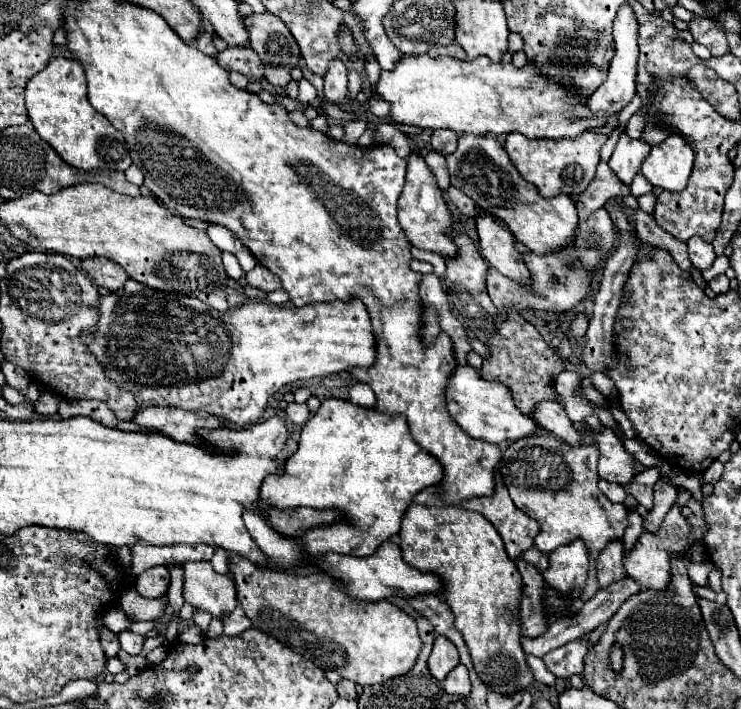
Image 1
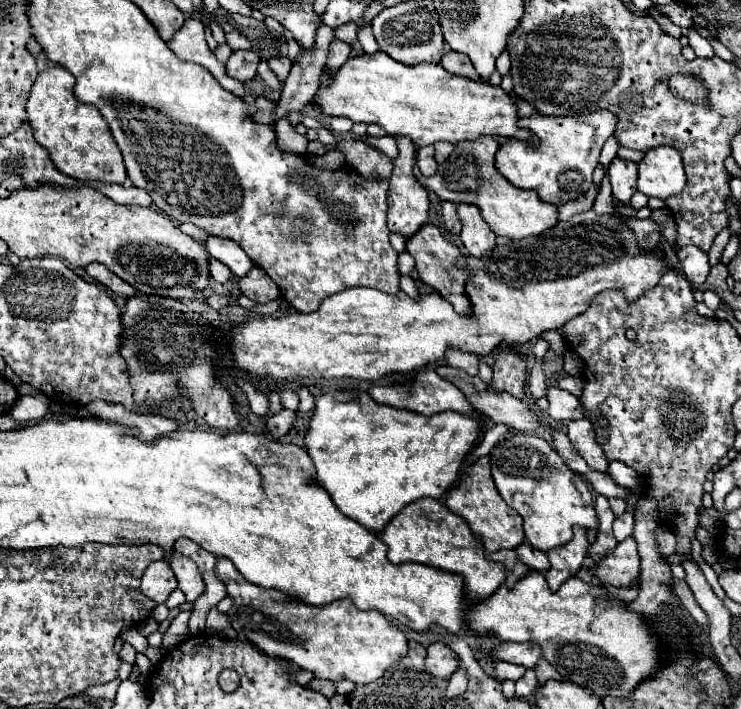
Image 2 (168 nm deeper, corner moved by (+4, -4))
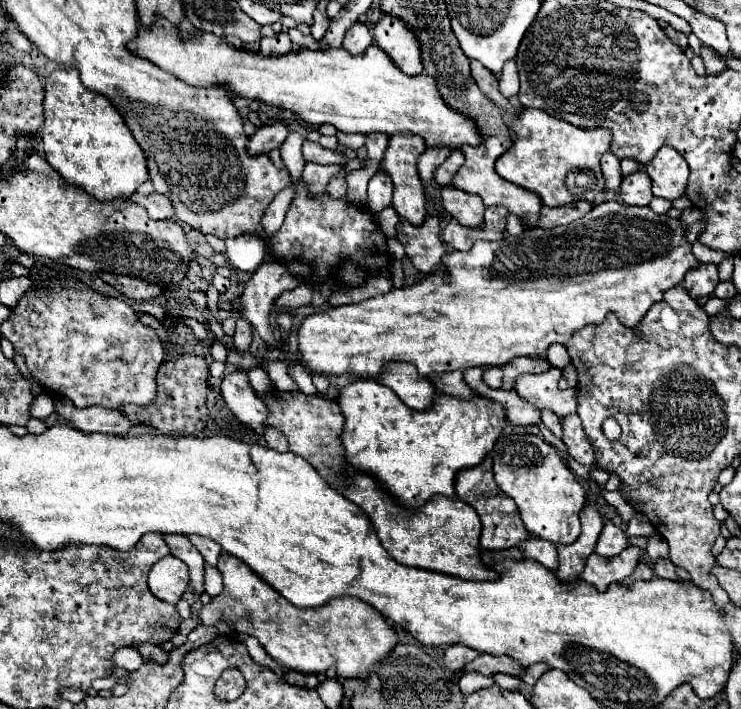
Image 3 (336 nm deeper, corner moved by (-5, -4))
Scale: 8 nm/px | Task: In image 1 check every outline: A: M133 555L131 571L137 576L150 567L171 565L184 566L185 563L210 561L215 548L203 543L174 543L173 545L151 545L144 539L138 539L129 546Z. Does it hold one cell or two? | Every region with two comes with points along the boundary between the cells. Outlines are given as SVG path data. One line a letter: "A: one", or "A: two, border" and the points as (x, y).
A: one

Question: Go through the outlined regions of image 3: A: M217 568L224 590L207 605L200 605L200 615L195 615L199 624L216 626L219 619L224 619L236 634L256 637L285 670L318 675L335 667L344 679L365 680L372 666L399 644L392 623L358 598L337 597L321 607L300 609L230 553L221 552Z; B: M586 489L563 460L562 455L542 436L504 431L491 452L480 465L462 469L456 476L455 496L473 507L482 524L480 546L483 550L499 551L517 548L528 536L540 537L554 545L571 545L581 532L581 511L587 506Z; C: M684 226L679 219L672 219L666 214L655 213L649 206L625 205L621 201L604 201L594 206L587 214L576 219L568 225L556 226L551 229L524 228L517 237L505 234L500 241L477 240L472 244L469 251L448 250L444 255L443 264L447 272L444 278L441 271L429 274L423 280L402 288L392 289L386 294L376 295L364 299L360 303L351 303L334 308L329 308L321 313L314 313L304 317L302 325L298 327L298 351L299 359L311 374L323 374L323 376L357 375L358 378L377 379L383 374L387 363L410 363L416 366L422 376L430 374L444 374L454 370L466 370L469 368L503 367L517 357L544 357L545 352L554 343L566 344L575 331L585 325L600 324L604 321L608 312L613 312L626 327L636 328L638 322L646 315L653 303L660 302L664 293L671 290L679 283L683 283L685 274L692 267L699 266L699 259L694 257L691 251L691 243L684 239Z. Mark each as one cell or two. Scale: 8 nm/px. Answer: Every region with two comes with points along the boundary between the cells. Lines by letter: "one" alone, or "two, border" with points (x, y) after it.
A: one
B: two, border (488, 454), (492, 461), (492, 474), (496, 485), (515, 503), (519, 517), (530, 534)
C: one

